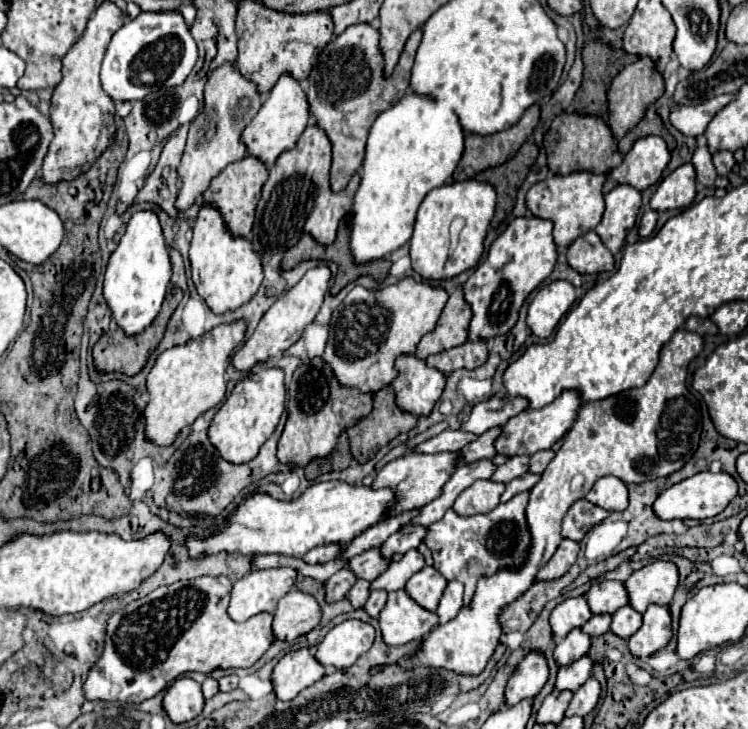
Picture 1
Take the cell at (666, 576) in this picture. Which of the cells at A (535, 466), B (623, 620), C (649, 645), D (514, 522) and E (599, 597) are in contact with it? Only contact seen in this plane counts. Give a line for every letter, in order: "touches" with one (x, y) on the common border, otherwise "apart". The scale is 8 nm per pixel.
A: apart
B: touches (635, 609)
C: touches (656, 604)
D: apart
E: touches (627, 593)

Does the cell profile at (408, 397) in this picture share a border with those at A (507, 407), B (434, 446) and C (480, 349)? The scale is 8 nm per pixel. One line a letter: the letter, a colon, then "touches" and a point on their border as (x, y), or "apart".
A: apart
B: apart
C: touches (435, 367)

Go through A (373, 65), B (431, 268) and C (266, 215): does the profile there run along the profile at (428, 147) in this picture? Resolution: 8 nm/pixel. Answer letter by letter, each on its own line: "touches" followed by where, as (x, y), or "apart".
A: touches (371, 126)
B: touches (421, 202)
C: touches (356, 191)

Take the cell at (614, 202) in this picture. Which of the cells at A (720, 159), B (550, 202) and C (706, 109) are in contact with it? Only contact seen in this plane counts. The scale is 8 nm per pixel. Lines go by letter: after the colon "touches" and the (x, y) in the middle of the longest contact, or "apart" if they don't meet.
A: apart
B: touches (603, 212)
C: apart

